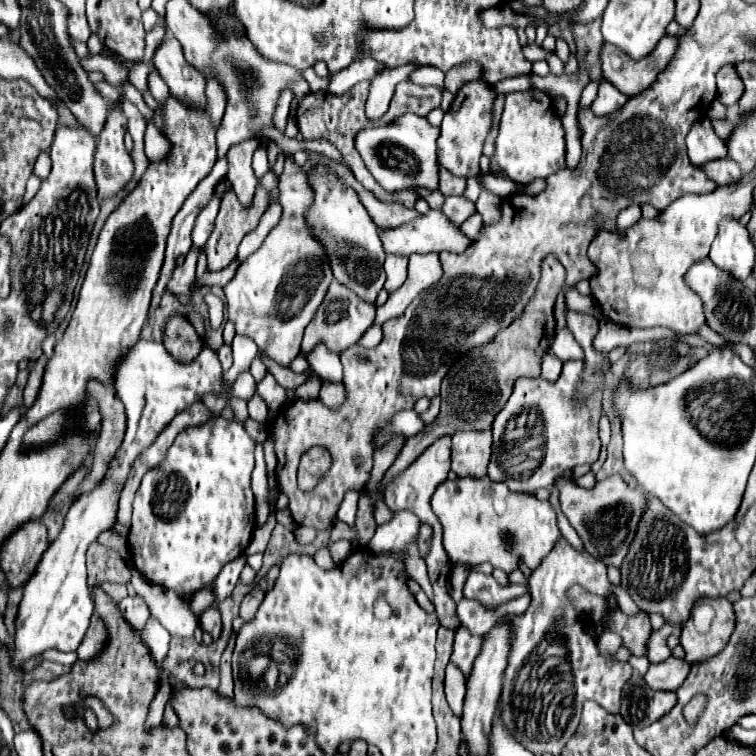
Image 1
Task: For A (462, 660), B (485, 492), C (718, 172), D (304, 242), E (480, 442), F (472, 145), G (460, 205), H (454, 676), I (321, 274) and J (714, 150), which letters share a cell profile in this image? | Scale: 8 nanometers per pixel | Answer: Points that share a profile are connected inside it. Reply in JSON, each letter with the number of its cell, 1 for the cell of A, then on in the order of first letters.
{"A":1,"B":2,"C":3,"D":4,"E":5,"F":6,"G":7,"H":8,"I":4,"J":9}

